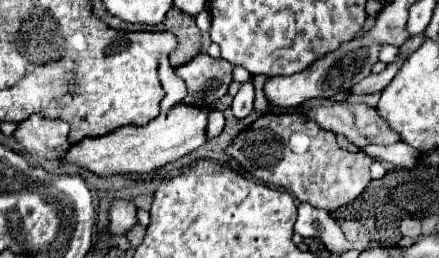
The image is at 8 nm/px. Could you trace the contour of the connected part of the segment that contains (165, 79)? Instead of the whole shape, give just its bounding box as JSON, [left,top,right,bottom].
[159,55,185,111]

